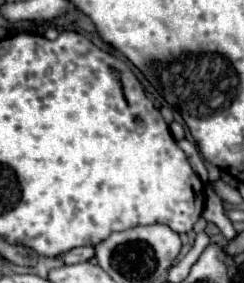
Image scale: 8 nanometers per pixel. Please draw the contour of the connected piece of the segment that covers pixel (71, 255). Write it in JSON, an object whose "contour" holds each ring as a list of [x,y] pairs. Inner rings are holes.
{"contour":[[[76,247],[76,249],[68,251],[66,255],[62,255],[60,259],[62,259],[66,265],[74,265],[74,263],[88,261],[90,257],[94,257],[94,247]]]}

